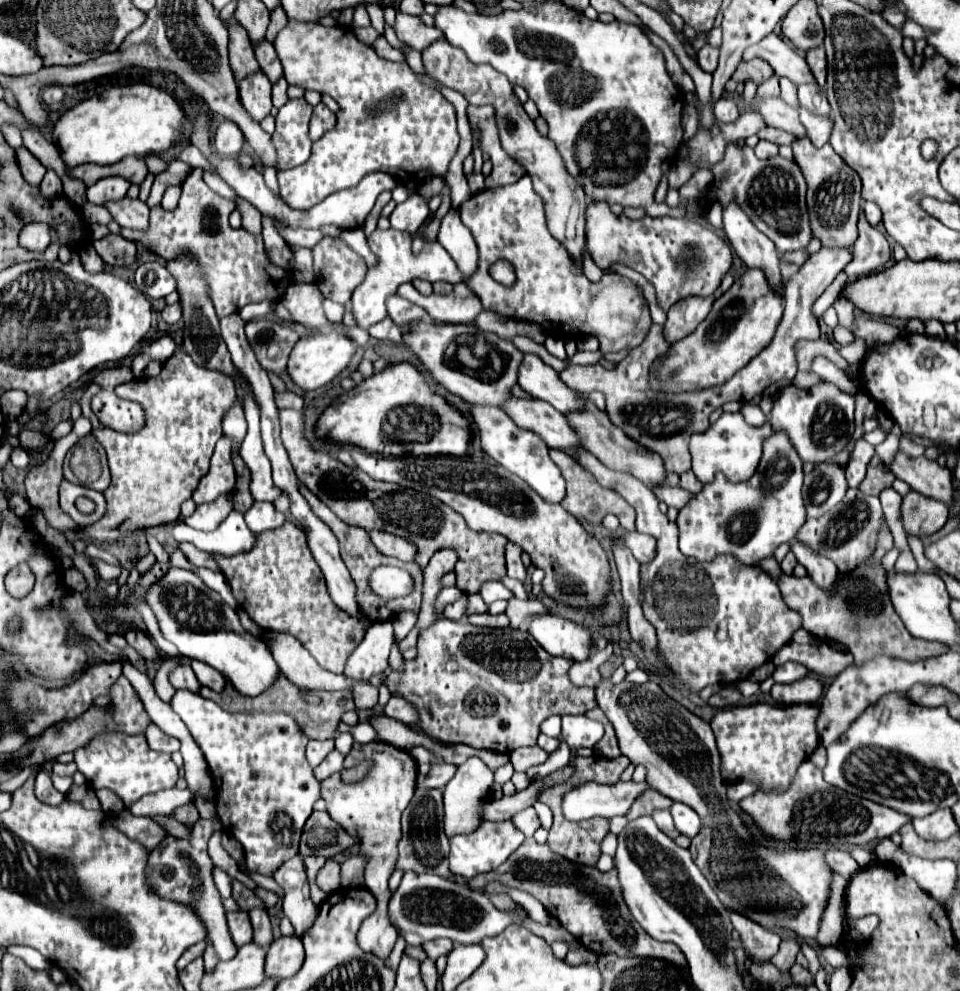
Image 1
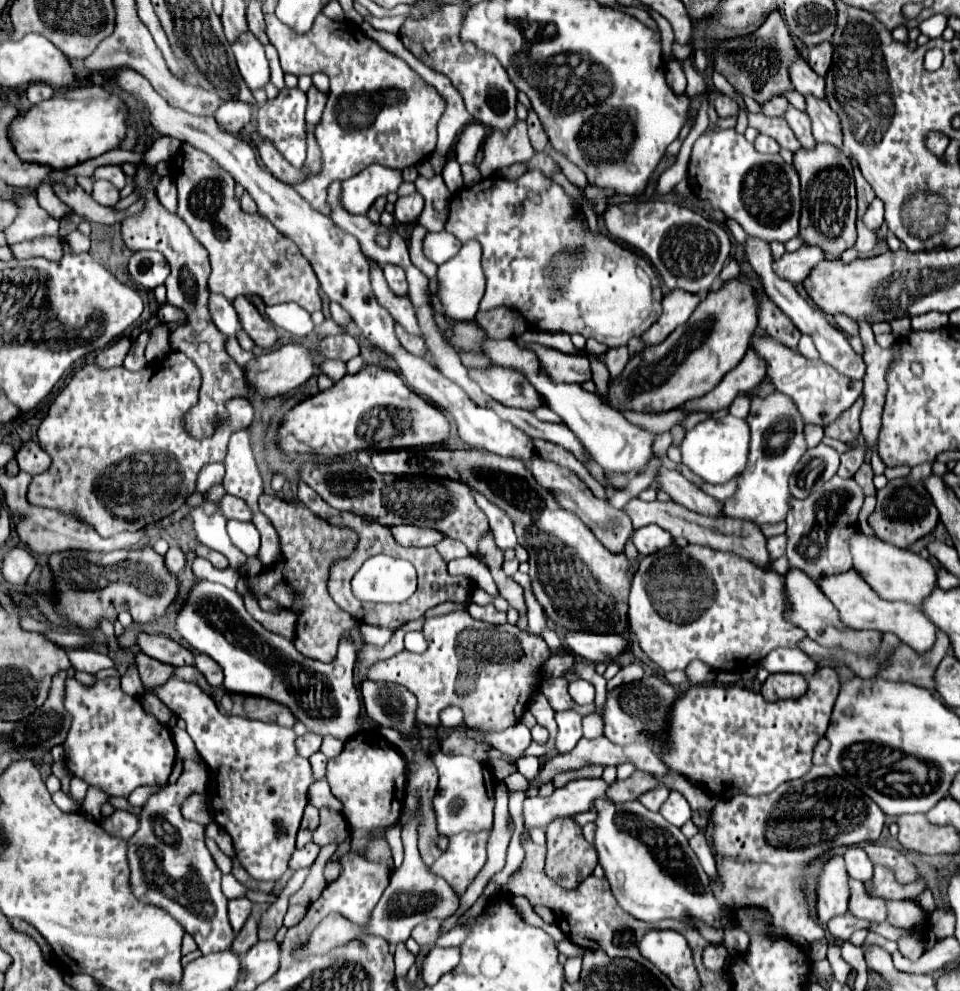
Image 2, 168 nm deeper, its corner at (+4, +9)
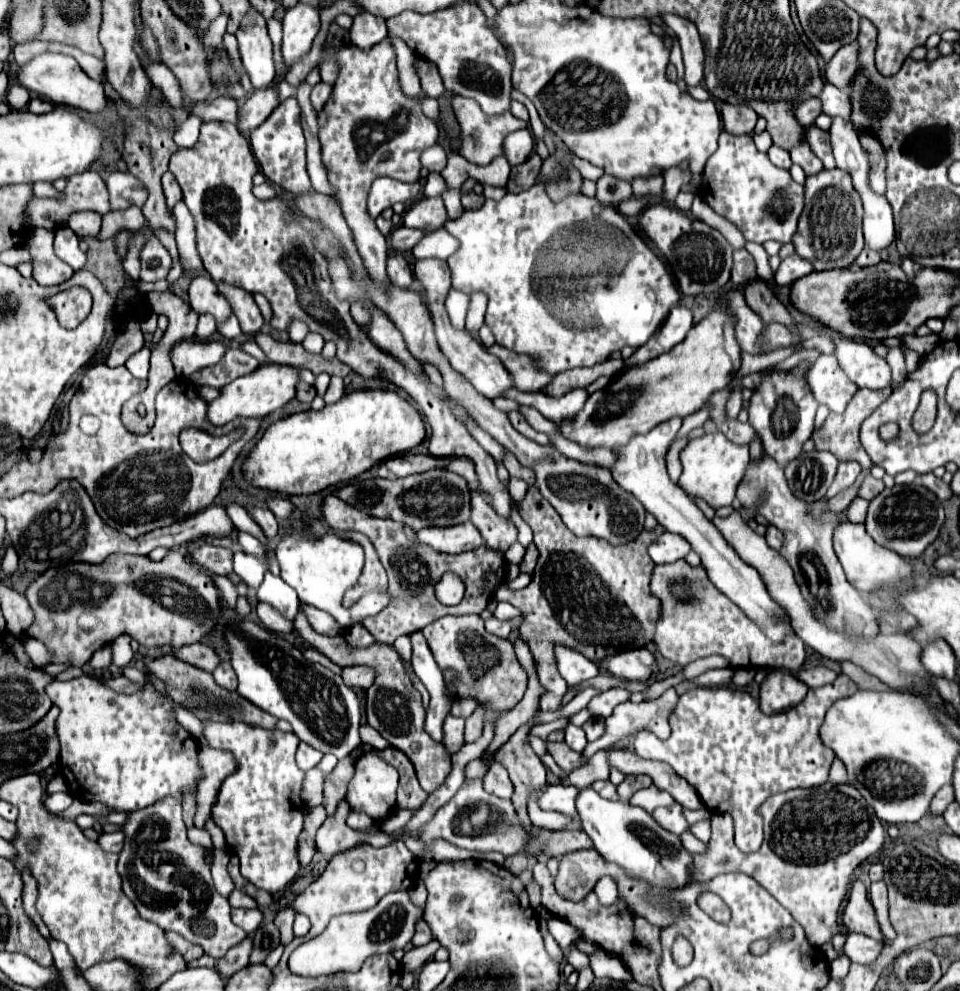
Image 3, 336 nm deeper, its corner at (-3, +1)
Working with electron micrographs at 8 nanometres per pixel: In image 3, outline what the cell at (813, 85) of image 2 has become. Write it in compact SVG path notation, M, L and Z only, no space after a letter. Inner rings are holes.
M826 82L824 90L820 94L820 100L822 100L822 106L824 106L824 114L840 116L844 120L850 120L852 102L848 102L848 92L846 90L840 90L840 88Z

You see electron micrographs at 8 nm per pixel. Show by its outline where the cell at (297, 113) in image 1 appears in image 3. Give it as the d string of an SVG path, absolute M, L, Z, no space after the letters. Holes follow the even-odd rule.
M288 98L280 102L280 106L270 114L270 118L252 130L250 144L264 176L270 182L278 184L280 188L288 190L294 196L314 194L314 188L306 172L306 144L304 144L304 134L300 126L300 106L296 98Z

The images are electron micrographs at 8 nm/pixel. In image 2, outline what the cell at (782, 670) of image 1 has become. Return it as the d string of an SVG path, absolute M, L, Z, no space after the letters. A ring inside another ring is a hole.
M777 648L765 660L761 660L761 666L771 674L797 672L803 676L811 676L817 670L817 662L799 648Z

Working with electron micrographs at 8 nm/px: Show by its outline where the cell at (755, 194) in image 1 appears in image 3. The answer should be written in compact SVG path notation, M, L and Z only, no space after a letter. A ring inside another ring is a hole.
M722 132L720 134L720 146L718 150L710 156L706 168L704 168L704 184L700 188L700 198L720 216L728 218L730 222L734 222L740 232L744 234L746 240L756 242L756 244L764 244L766 240L776 240L782 244L792 242L792 234L796 232L796 224L798 224L798 216L802 212L804 206L804 186L796 184L790 176L790 172L786 170L778 170L776 166L772 166L772 162L768 160L768 154L758 152L758 148L752 142L750 134L728 134Z

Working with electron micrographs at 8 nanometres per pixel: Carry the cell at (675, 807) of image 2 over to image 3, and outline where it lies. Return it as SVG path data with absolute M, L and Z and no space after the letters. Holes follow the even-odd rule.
M672 804L668 808L660 808L652 812L652 818L668 832L672 834L682 834L688 828L688 822L682 816L682 806L680 804Z

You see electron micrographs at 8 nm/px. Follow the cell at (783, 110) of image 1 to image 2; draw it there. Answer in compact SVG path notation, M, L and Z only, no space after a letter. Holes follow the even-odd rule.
M789 106L789 110L785 112L785 120L789 124L789 128L795 132L797 140L801 142L803 148L813 148L815 146L815 138L809 130L809 116L801 110L797 110L795 106Z

